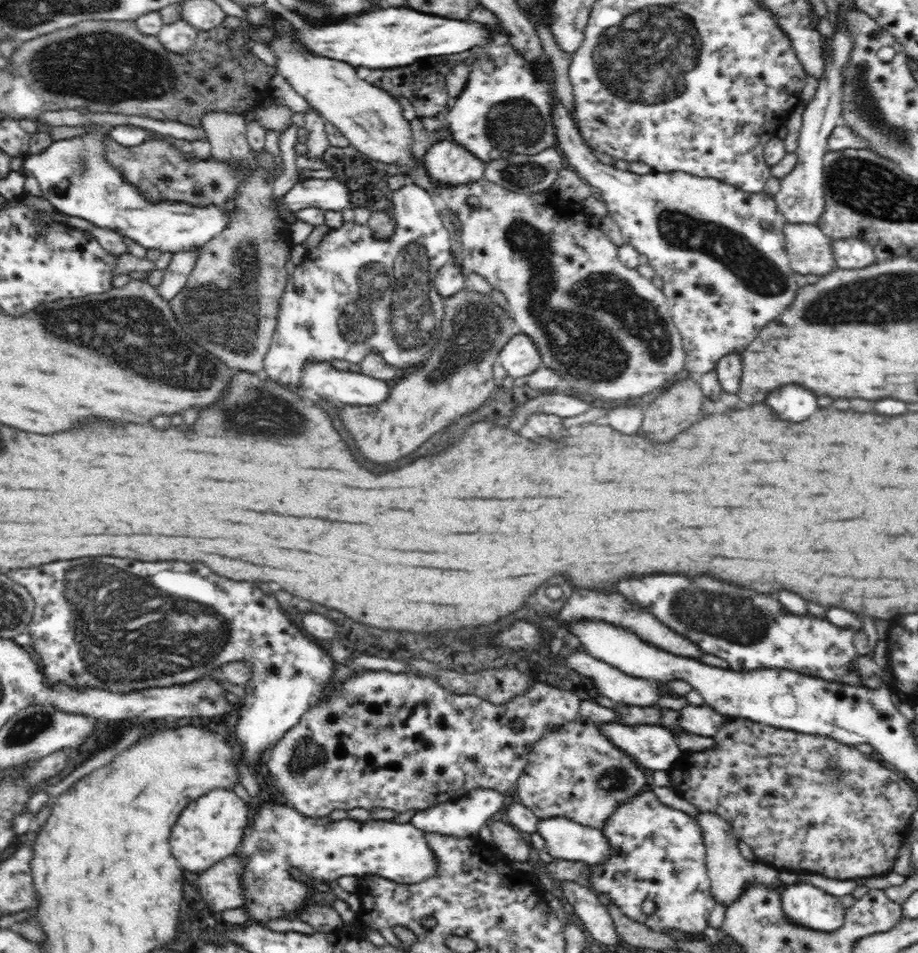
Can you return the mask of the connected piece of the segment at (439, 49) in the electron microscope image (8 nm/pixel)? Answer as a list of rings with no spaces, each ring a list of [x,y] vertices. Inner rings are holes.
[[[386,8],[374,10],[360,16],[350,16],[346,22],[330,24],[300,30],[297,40],[302,40],[312,53],[325,56],[343,63],[351,64],[364,72],[376,68],[398,68],[416,63],[416,58],[428,56],[444,56],[444,54],[460,54],[464,50],[472,50],[478,44],[488,44],[500,36],[500,32],[488,32],[486,26],[478,22],[450,20],[442,16],[422,14],[410,8]]]

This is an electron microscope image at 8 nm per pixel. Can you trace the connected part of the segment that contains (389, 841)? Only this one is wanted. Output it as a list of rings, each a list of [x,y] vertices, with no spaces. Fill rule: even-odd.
[[[262,800],[262,806],[258,806],[258,812],[254,809],[254,820],[245,828],[242,846],[238,848],[240,859],[244,857],[246,868],[242,870],[242,887],[244,887],[244,904],[242,908],[249,914],[252,923],[266,924],[270,920],[294,919],[300,910],[312,903],[315,888],[304,885],[302,881],[294,879],[290,875],[290,868],[297,868],[304,874],[313,878],[316,882],[337,880],[340,876],[374,875],[400,884],[416,884],[422,882],[438,870],[438,861],[434,859],[434,853],[430,851],[426,843],[426,835],[423,830],[416,828],[411,822],[400,824],[396,821],[374,820],[367,821],[350,820],[348,818],[339,821],[328,821],[328,816],[313,818],[304,816],[296,809],[278,805],[272,800]]]

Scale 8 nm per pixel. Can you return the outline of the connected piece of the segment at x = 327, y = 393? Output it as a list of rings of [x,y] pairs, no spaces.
[[[306,362],[299,384],[304,388],[314,390],[321,398],[334,401],[338,404],[349,405],[352,408],[358,406],[372,406],[383,403],[389,397],[391,382],[378,380],[362,373],[341,371],[329,362]]]

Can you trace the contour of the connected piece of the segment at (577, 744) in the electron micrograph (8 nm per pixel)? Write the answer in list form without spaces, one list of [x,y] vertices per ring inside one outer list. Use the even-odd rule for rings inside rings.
[[[578,717],[572,722],[548,727],[530,747],[526,766],[516,782],[514,791],[516,799],[530,808],[539,818],[565,816],[582,826],[590,826],[602,831],[604,822],[614,814],[616,808],[626,804],[630,798],[638,796],[640,792],[650,789],[646,782],[648,778],[640,769],[641,766],[618,745],[612,743],[598,726],[600,723]]]

